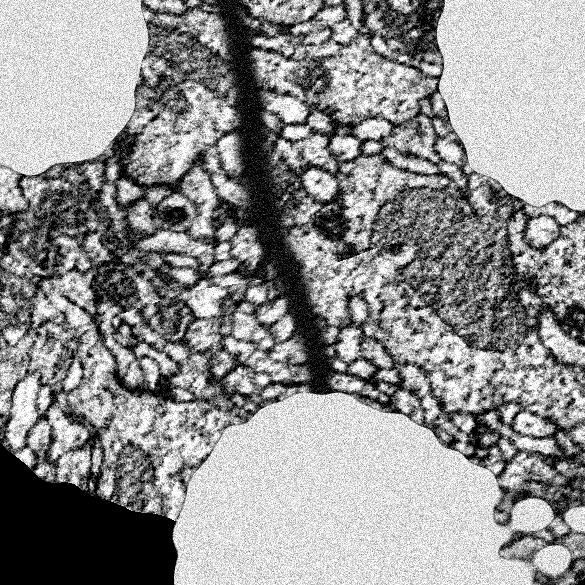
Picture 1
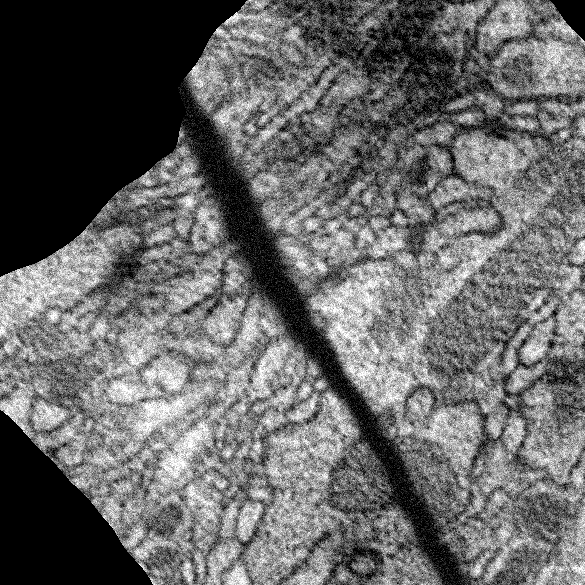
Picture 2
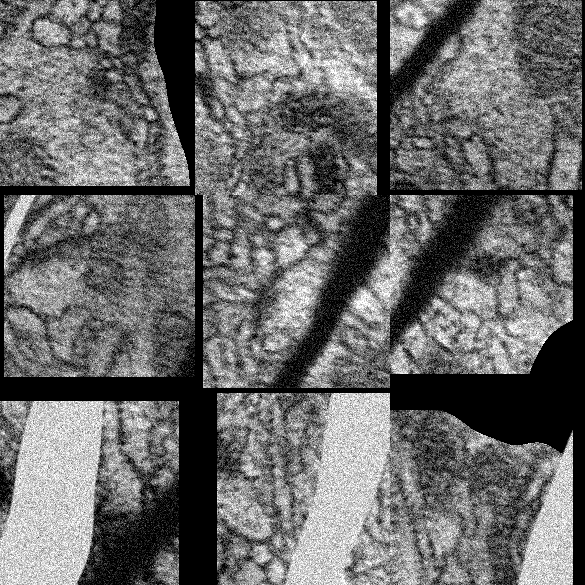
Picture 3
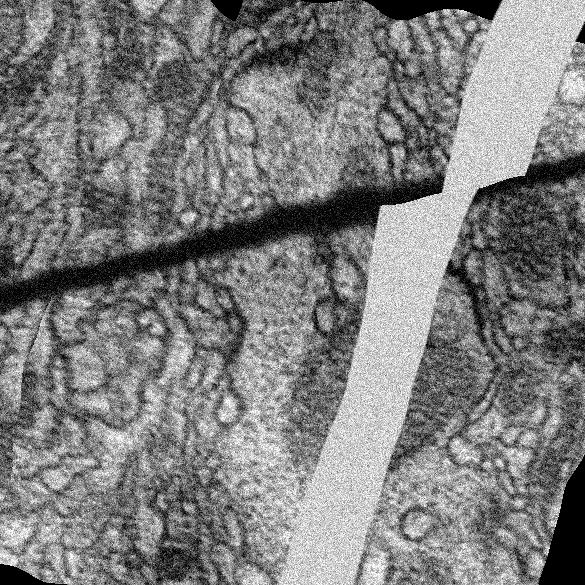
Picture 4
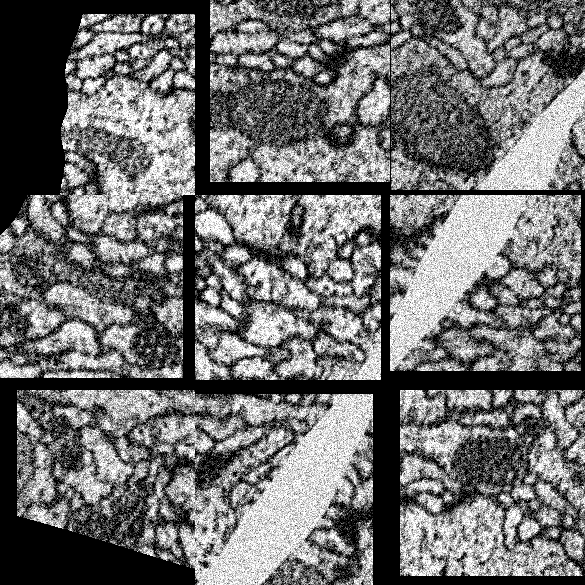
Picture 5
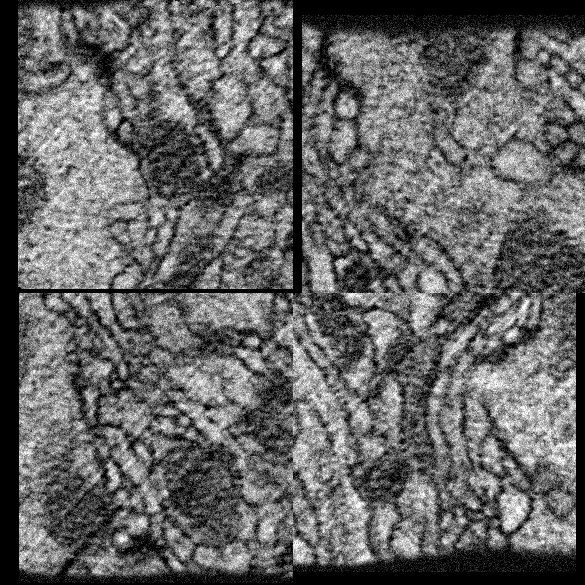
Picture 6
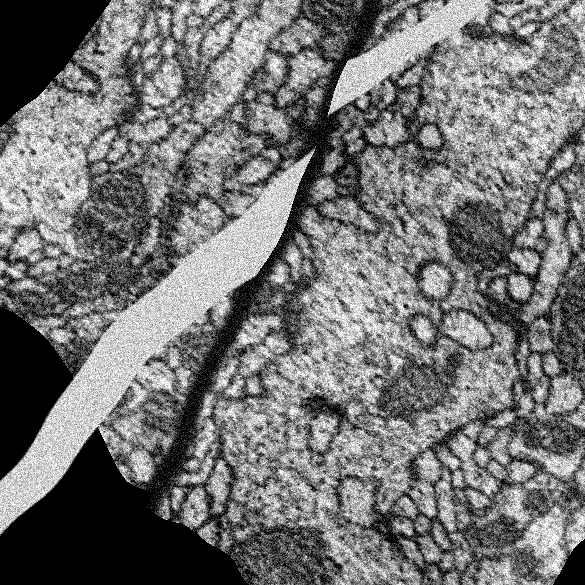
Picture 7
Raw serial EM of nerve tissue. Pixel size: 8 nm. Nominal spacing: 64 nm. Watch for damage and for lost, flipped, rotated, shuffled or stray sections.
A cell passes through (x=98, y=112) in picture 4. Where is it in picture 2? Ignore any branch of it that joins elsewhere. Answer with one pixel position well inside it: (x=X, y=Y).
(x=352, y=82)

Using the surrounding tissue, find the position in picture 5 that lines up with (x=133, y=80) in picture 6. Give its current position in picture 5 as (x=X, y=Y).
(x=406, y=474)

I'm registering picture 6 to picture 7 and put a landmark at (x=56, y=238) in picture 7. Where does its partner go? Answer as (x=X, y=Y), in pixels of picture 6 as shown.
(x=148, y=210)

